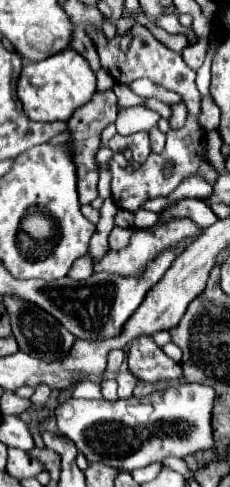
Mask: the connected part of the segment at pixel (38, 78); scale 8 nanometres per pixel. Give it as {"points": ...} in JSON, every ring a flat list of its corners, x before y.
{"points":[[64,49,46,61,24,63,16,83,18,99,24,107,24,113,32,121,68,121,80,105,90,101,94,91,96,75,90,65,86,65,86,59,74,49]]}

